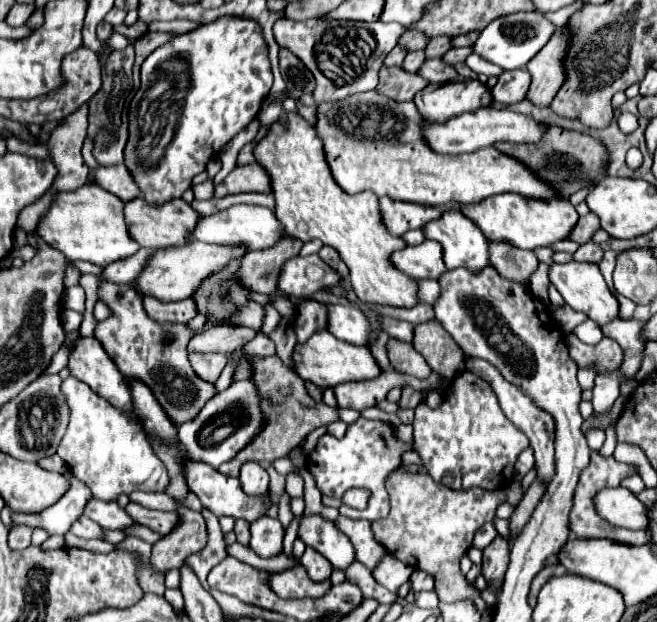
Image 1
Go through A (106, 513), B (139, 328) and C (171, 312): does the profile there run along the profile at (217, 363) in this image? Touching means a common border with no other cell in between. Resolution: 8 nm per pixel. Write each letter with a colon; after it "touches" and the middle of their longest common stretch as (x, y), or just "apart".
A: apart
B: touches (196, 373)
C: apart

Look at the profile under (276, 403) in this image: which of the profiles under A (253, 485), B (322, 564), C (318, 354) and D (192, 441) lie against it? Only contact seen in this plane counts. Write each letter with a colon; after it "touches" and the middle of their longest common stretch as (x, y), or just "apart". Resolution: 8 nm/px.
A: touches (248, 461)
B: apart
C: touches (298, 375)
D: touches (259, 428)

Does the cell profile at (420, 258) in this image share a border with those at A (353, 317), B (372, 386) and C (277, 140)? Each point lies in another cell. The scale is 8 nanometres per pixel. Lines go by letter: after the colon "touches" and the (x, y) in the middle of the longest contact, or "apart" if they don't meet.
A: apart
B: apart
C: touches (398, 269)

